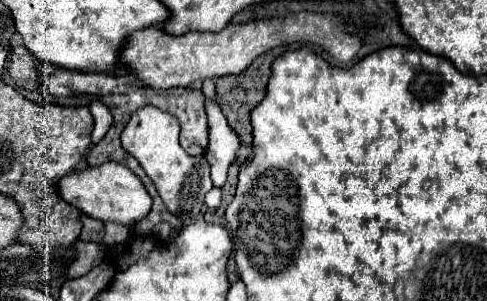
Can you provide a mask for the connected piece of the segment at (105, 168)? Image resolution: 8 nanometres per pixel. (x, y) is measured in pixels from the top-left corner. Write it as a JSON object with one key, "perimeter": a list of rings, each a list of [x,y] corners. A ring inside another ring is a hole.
{"perimeter":[[[103,163],[99,167],[87,167],[83,171],[71,171],[65,179],[59,179],[57,189],[63,201],[103,223],[115,221],[121,225],[133,225],[145,219],[147,211],[151,209],[151,197],[147,195],[141,179],[121,163]]]}

